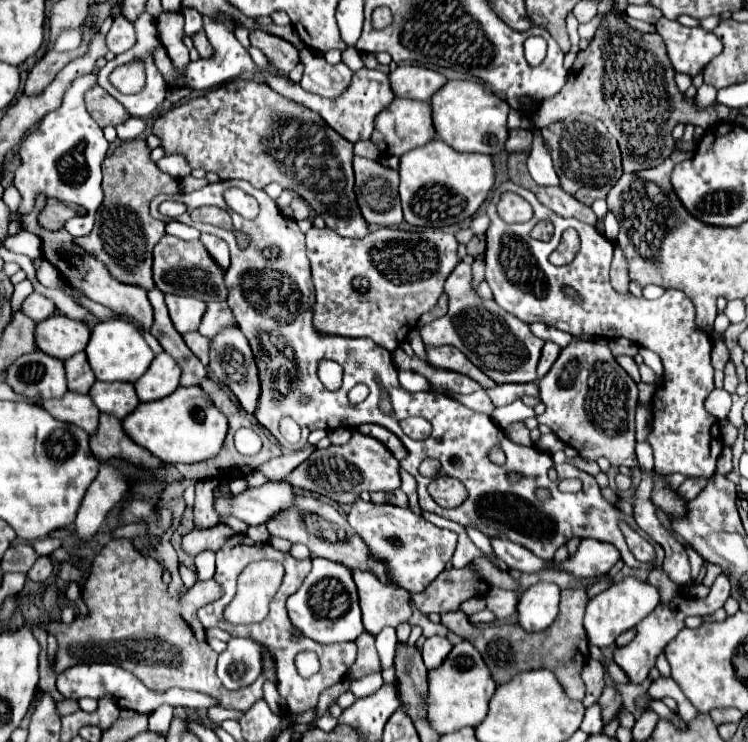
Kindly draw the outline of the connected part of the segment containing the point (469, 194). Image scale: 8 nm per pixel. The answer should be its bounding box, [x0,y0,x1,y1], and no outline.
[400,139,496,229]

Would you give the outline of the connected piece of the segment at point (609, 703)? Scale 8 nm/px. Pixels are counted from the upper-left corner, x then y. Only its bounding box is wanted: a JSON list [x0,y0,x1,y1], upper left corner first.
[600,687,622,723]

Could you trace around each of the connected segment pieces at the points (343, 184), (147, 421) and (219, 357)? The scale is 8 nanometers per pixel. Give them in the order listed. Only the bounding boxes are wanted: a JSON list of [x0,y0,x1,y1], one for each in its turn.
[[152,79,370,237],[124,387,228,463],[210,327,260,413]]

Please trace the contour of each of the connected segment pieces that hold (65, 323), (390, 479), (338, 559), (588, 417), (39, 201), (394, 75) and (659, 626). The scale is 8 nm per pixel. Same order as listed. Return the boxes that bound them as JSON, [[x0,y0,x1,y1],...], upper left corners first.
[[36,315,90,361],[282,431,400,505],[266,497,392,583],[538,341,640,469],[22,195,152,329],[390,64,448,101],[614,575,730,683]]

